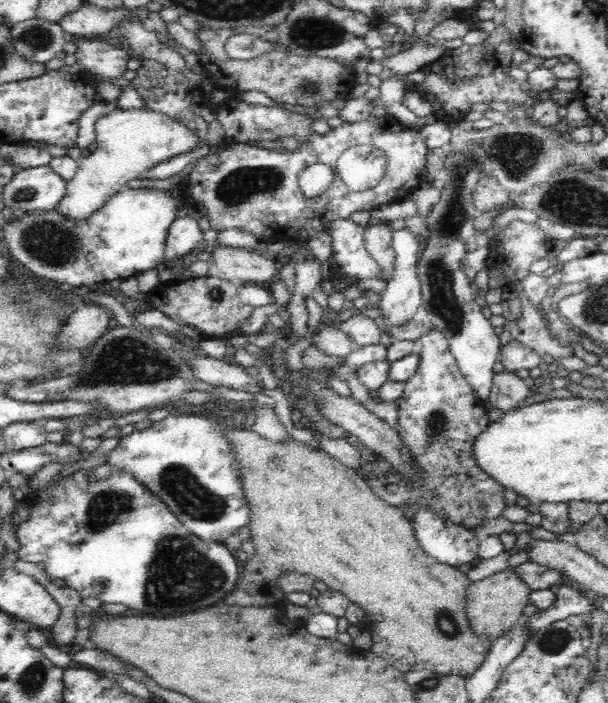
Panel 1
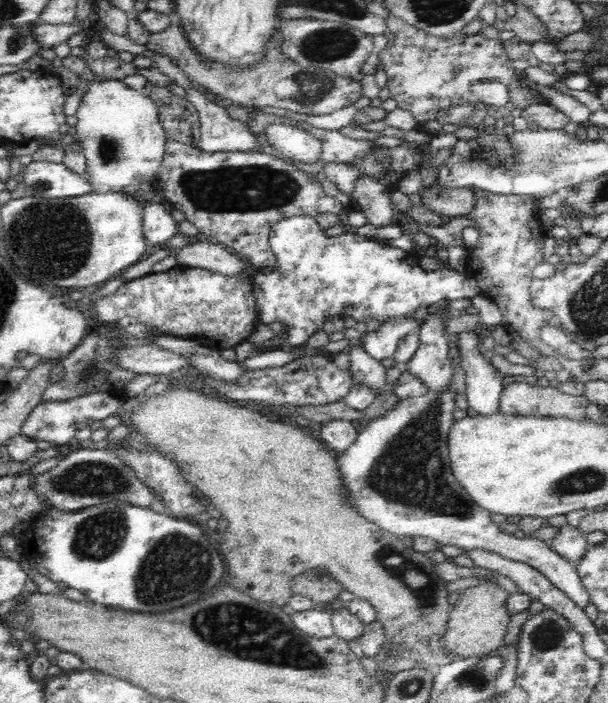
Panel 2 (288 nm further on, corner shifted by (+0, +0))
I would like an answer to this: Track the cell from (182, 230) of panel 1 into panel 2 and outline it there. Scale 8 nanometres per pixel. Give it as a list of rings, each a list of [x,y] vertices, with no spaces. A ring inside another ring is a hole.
[[[144,202],[144,240],[148,240],[148,246],[166,248],[166,242],[176,234],[180,234],[180,226],[172,214],[162,204]]]

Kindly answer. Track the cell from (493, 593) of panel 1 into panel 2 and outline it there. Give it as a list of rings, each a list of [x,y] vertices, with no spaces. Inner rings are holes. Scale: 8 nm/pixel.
[[[484,582],[474,588],[466,588],[456,606],[452,608],[450,620],[448,620],[448,632],[444,636],[444,646],[452,652],[464,658],[472,656],[488,656],[492,650],[504,646],[504,636],[506,636],[506,626],[510,622],[510,612],[506,608],[510,594],[500,588],[494,582]]]

